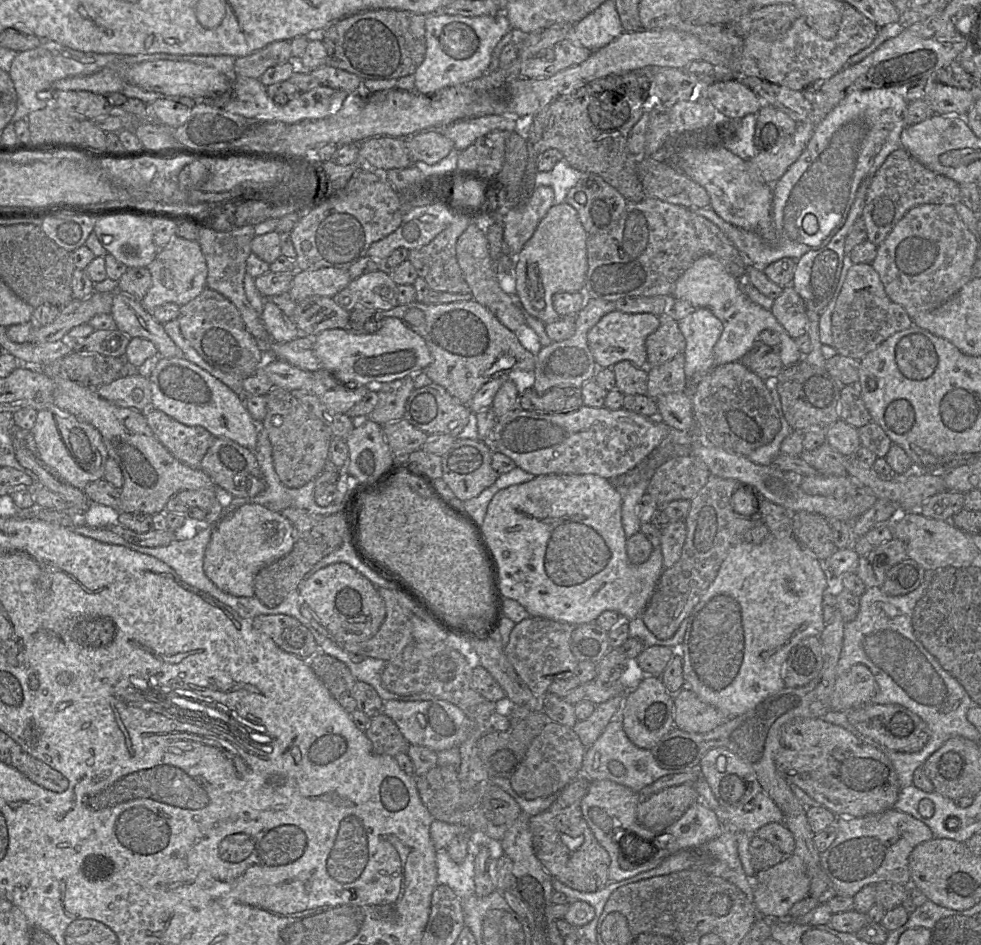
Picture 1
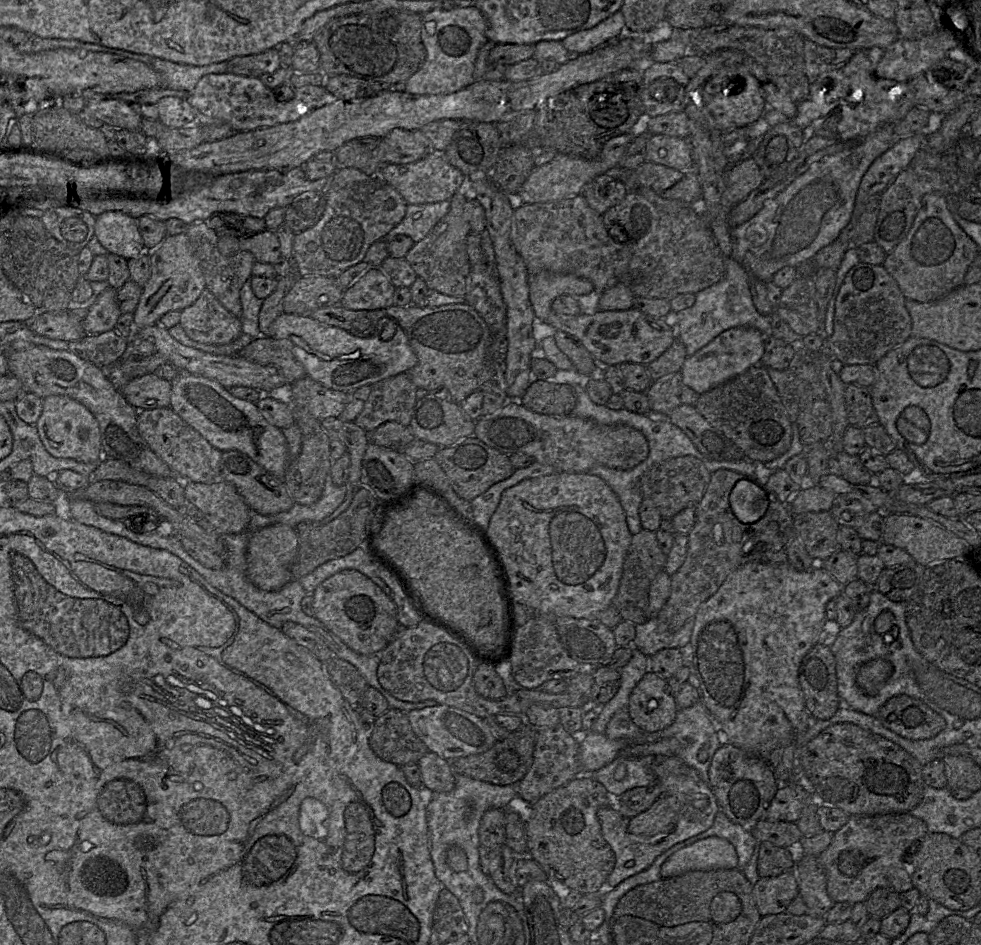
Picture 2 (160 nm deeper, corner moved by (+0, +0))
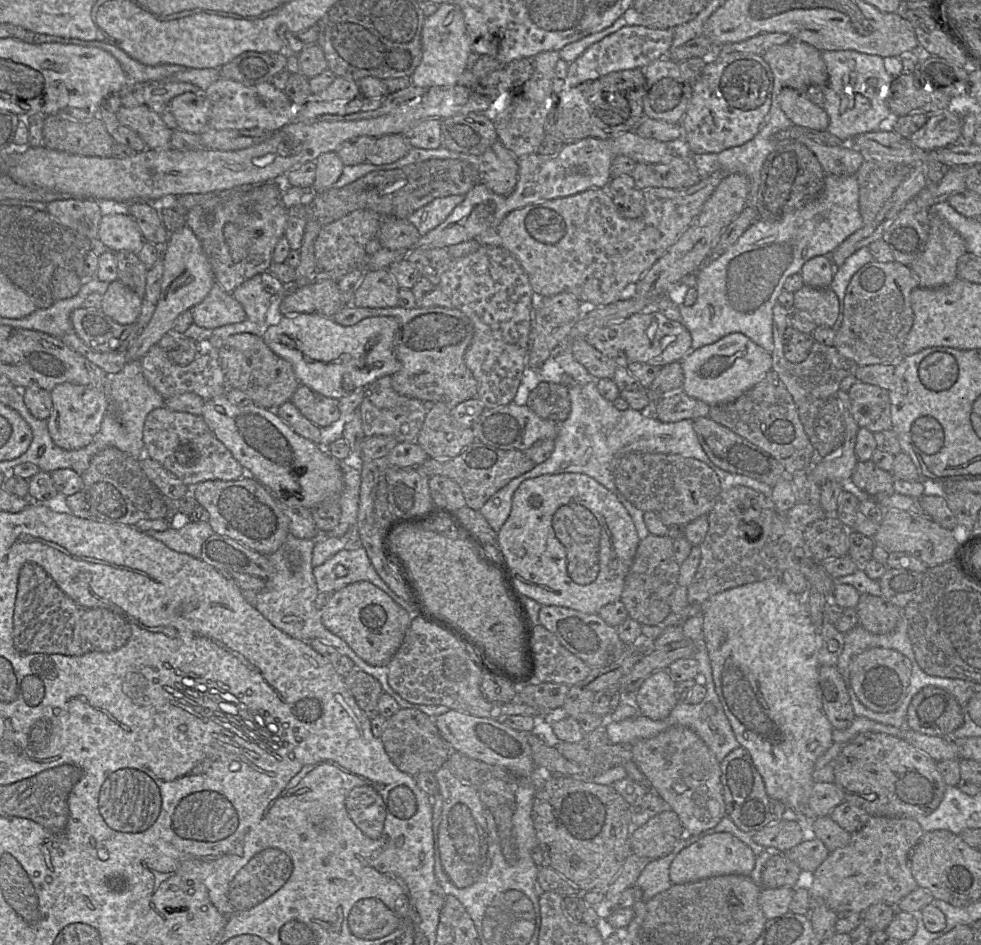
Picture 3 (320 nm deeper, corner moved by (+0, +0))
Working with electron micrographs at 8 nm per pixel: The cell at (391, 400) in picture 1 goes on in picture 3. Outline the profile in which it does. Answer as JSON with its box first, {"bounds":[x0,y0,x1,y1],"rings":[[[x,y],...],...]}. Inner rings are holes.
{"bounds":[359,376,426,443],"rings":[[[391,376],[378,378],[365,387],[365,396],[359,406],[362,429],[366,437],[391,436],[398,443],[415,442],[426,416],[421,400],[398,394],[392,387]]]}

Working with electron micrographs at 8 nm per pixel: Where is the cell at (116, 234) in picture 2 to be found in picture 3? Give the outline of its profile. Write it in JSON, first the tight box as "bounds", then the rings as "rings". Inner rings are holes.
{"bounds":[98,212,145,254],"rings":[[[108,212],[102,216],[98,238],[108,251],[137,254],[145,240],[136,221],[128,213]]]}

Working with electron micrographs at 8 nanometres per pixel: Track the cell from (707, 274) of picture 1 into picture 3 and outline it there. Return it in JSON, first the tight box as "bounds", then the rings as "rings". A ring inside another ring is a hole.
{"bounds":[681,333,772,405],"rings":[[[731,333],[715,343],[691,350],[681,361],[684,383],[682,390],[690,397],[701,400],[710,405],[730,402],[757,384],[763,376],[772,370],[771,353],[755,344],[742,333]]]}

